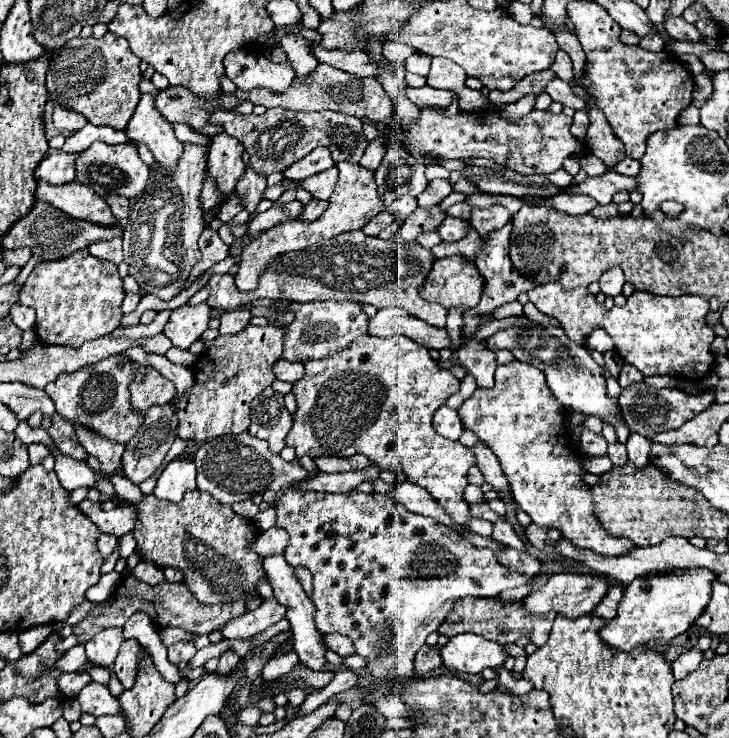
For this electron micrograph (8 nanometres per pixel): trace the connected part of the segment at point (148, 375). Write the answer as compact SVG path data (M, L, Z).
M133 362L133 382L129 384L131 408L141 416L155 404L167 404L175 398L175 384L163 378L153 366Z

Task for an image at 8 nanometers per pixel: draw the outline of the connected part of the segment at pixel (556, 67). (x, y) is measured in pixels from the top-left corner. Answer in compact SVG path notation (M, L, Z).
M559 52L551 64L551 70L557 74L557 78L571 82L573 80L573 66L571 66L571 58L565 52Z

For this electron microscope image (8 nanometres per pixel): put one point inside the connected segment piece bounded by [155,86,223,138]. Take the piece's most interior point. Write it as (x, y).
(177, 104)

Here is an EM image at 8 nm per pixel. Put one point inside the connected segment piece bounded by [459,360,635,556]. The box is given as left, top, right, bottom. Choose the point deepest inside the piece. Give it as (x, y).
(524, 425)

